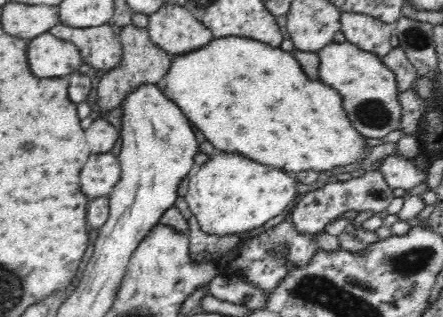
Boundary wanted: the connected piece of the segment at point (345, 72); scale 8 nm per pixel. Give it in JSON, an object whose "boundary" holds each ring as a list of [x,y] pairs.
{"boundary":[[[331,41],[316,52],[319,56],[318,79],[333,88],[342,98],[343,109],[351,119],[351,126],[363,137],[381,139],[399,129],[399,105],[395,74],[370,51],[363,51],[348,41]]]}

